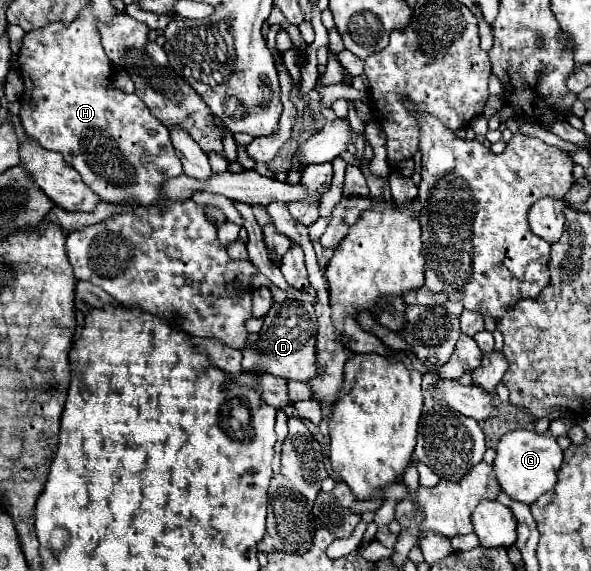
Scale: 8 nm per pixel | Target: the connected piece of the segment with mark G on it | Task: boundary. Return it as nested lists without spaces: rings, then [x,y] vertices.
[[[515,429],[501,437],[497,445],[497,457],[493,463],[493,471],[501,485],[501,491],[519,503],[531,505],[543,493],[551,491],[557,481],[557,469],[561,467],[563,451],[557,445],[553,435],[537,435],[529,429]]]

